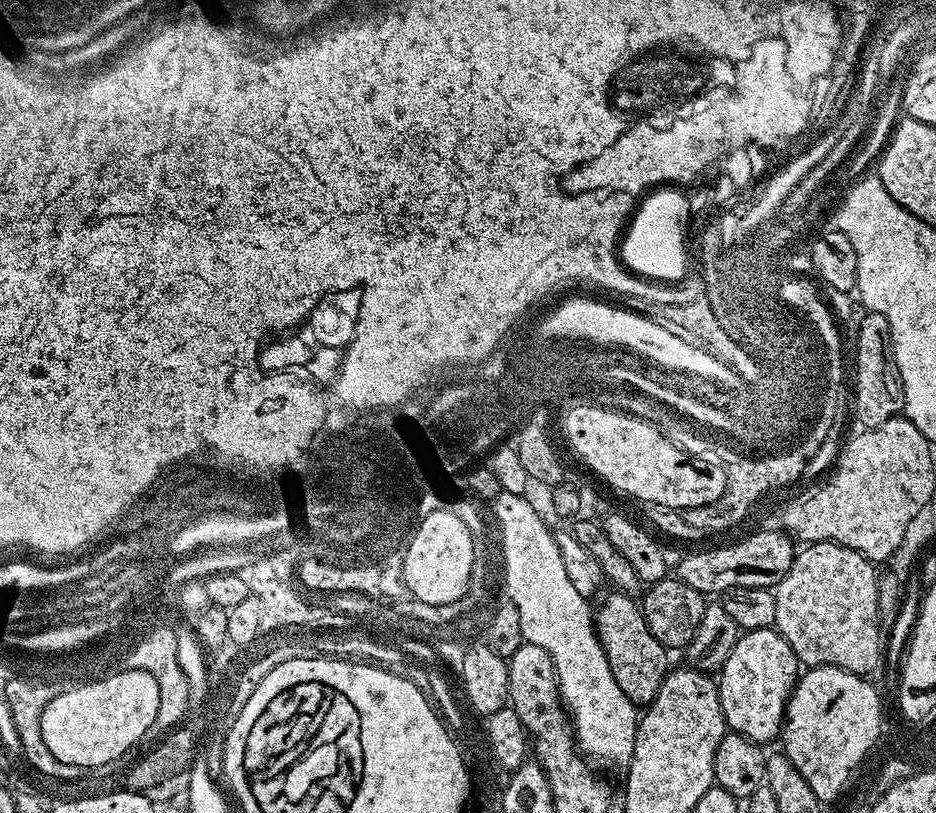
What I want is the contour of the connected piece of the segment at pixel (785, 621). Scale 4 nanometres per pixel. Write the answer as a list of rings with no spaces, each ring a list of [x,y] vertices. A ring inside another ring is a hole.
[[[808,544],[801,547],[792,561],[788,576],[776,585],[777,632],[790,642],[796,659],[808,668],[841,668],[855,676],[867,677],[882,664],[882,629],[878,618],[877,565],[860,552],[841,544]]]

